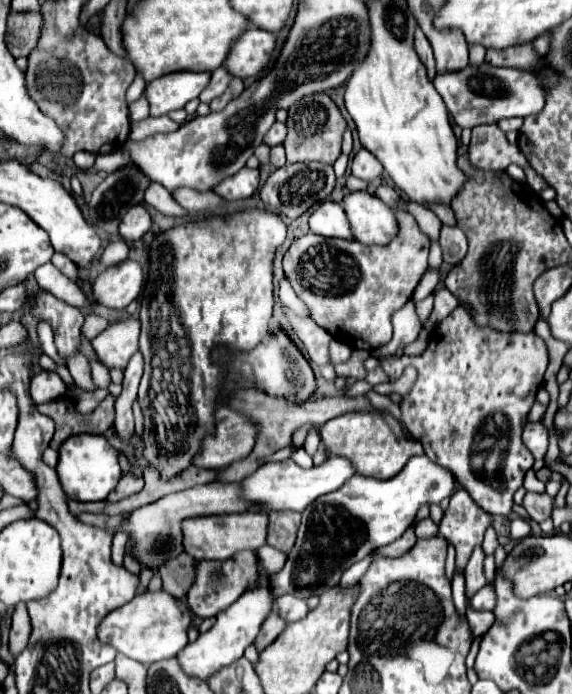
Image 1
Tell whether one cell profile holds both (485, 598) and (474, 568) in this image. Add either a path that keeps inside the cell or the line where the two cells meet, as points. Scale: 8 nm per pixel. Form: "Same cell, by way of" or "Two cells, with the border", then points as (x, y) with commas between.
Two cells, with the border (468, 599), (471, 599), (481, 588), (483, 588), (483, 586), (486, 586), (488, 583)

